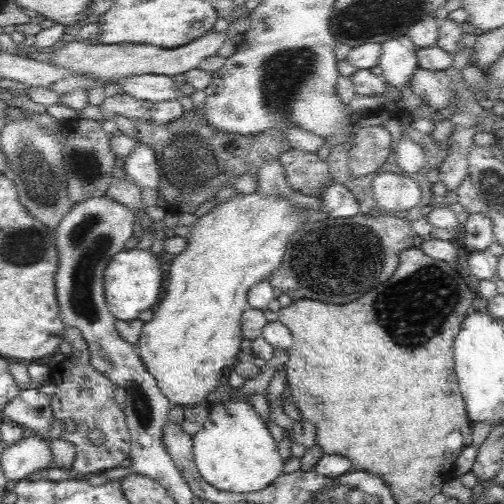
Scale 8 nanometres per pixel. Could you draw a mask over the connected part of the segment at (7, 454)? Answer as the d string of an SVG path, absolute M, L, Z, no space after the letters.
M27 437L5 447L1 468L11 484L33 478L44 468L55 466L46 438Z

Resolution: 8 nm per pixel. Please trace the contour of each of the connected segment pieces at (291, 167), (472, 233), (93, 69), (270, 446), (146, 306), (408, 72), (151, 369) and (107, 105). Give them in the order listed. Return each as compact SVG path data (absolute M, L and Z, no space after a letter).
M290 148L278 157L278 161L284 165L286 180L290 187L307 197L320 197L326 184L330 180L335 181L328 162L321 160L317 153L305 153Z
M470 214L464 224L460 241L466 251L484 252L495 243L493 221L486 214Z
M215 29L208 31L206 35L183 47L167 49L154 47L150 43L134 44L120 43L105 45L102 43L86 45L80 41L67 42L64 48L60 48L52 55L52 63L59 66L65 66L66 70L71 70L76 74L87 74L94 80L103 80L103 82L118 82L128 76L140 76L141 74L159 74L166 76L176 76L183 72L191 71L205 58L216 55L218 49L228 40L226 32L218 32Z
M248 400L214 404L210 407L203 428L192 436L195 465L202 479L222 492L236 494L256 492L268 487L277 477L285 474L284 460L279 453L279 443L274 441L276 433L274 428L268 426L268 423L260 418Z
M121 250L112 258L104 272L105 301L110 312L121 321L138 318L144 310L150 310L162 292L162 266L160 260L148 250Z
M402 35L381 44L378 65L382 68L382 78L386 83L402 90L409 86L415 68L418 67L417 49L412 39Z
M258 191L245 196L236 193L189 227L190 235L185 239L188 246L172 260L166 294L151 320L144 323L138 340L145 370L156 379L157 386L171 404L200 404L210 390L222 384L218 378L224 378L228 368L240 362L236 355L244 340L241 316L251 308L247 303L247 292L254 284L269 281L270 274L285 256L290 236L298 231L300 224L311 223L306 220L305 210L301 212L299 209L302 208L283 197L267 197Z
M126 93L106 97L99 108L105 120L118 121L123 117L128 117L147 121L152 118L151 109L144 108L138 99Z

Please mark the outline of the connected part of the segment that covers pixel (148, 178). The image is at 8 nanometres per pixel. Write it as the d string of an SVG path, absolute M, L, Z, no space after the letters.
M136 144L125 157L126 178L142 188L156 188L160 180L160 161L156 151L144 144Z

